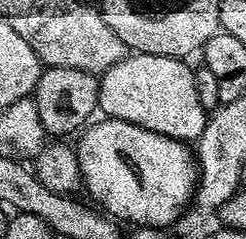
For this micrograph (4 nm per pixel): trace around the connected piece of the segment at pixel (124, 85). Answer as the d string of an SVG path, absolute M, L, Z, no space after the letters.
M134 53L123 57L120 63L116 63L111 69L101 74L98 82L98 107L106 117L115 117L128 123L136 123L136 127L144 127L148 131L156 131L165 137L173 137L175 141L184 141L187 143L197 142L198 136L204 131L208 111L200 103L200 95L196 95L196 83L194 82L194 69L186 66L185 60L176 57L161 57L160 55L148 55L147 53Z

